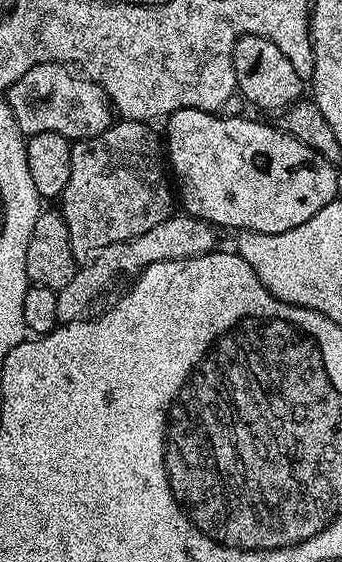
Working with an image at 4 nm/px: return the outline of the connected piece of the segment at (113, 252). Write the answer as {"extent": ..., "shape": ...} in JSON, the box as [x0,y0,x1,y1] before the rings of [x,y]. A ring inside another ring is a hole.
{"extent":[56,213,215,324],"shape":[[[175,213],[169,219],[160,221],[156,229],[148,229],[148,233],[140,233],[140,237],[131,239],[124,243],[113,243],[104,250],[98,252],[93,259],[83,262],[78,272],[64,285],[64,289],[58,292],[58,304],[56,313],[59,324],[71,323],[73,319],[83,318],[86,311],[94,303],[94,298],[113,281],[117,275],[125,271],[137,273],[143,271],[148,265],[160,261],[172,261],[173,259],[191,259],[193,255],[206,255],[215,250],[214,243],[215,228],[203,219],[185,213]]]}

